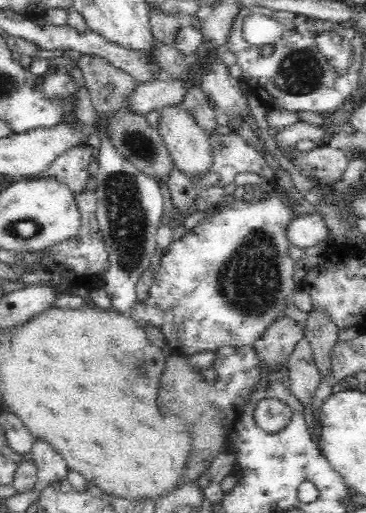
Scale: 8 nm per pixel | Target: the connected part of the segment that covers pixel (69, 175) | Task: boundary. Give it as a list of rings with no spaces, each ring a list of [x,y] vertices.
[[[78,145],[61,152],[44,170],[42,176],[54,176],[66,183],[74,194],[86,190],[88,168],[93,159],[91,145]]]

